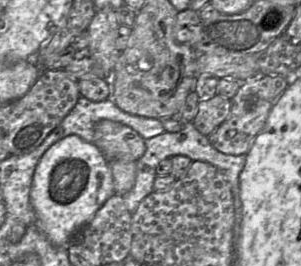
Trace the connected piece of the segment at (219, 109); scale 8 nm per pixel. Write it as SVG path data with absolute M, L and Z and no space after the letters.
M219 94L202 99L198 103L197 114L192 123L201 134L208 137L228 117L230 107L230 100Z

